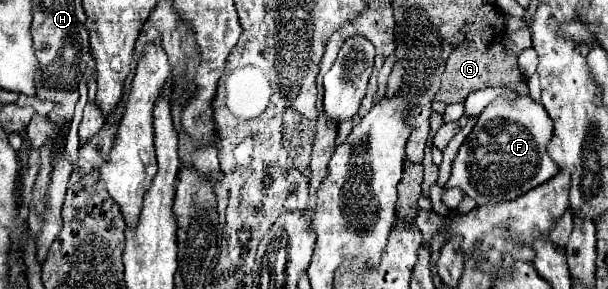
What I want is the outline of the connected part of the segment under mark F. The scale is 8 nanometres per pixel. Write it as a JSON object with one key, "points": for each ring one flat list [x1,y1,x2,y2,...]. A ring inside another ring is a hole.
{"points":[[517,94,515,100,497,98,477,116,471,134,459,148,451,168,451,178,445,186,461,188,477,202,477,206,515,200,559,172,547,154,551,126,553,122,545,108,531,100,529,94]]}

